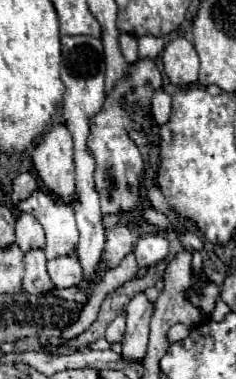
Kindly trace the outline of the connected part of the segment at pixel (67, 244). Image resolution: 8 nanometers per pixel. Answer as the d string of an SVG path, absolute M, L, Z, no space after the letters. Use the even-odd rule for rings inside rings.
M36 189L26 201L16 205L18 211L30 213L38 219L46 233L46 259L60 255L72 255L78 247L78 227L74 221L74 211L70 205L62 203L58 197Z

